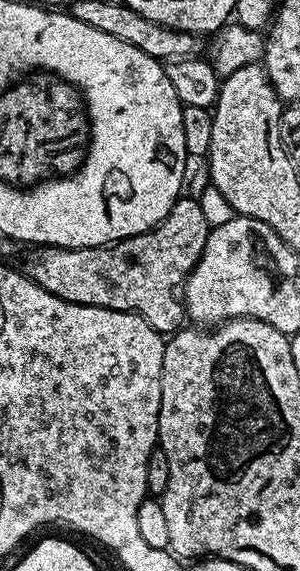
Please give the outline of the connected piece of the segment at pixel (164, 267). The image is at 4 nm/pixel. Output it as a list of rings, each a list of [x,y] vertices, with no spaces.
[[[197,198],[177,200],[167,219],[150,232],[103,248],[34,247],[27,275],[40,288],[67,302],[140,313],[157,332],[172,334],[187,320],[179,289],[199,262],[211,231],[201,203]]]

